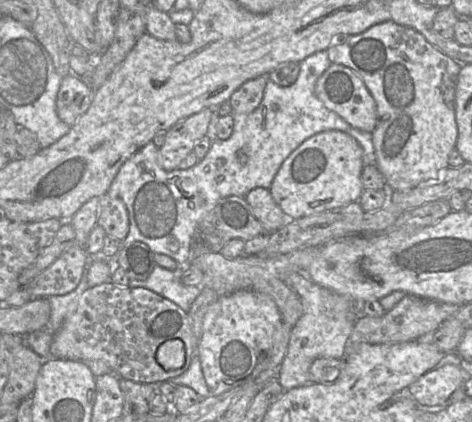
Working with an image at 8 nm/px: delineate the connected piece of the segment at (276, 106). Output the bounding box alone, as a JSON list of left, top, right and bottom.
[184,51,376,215]

